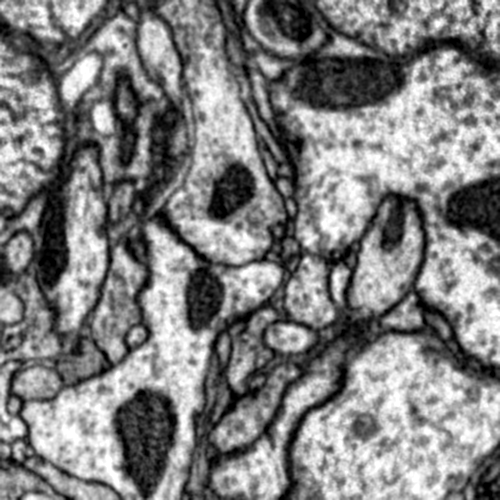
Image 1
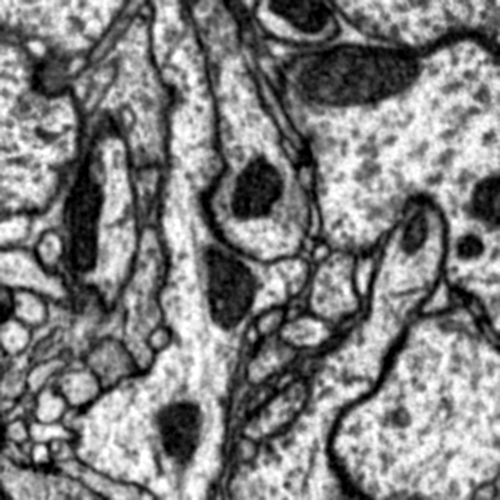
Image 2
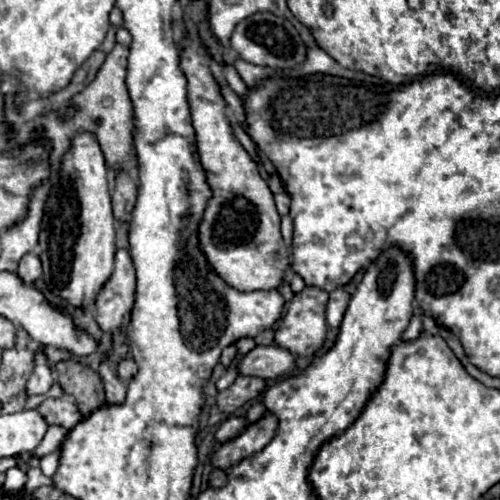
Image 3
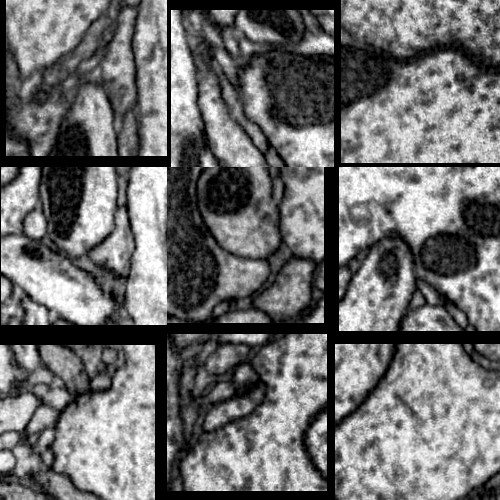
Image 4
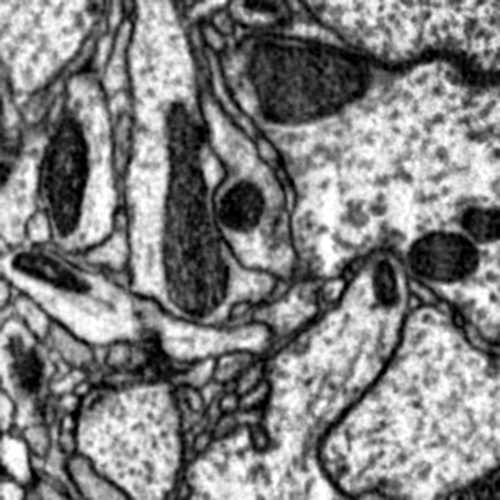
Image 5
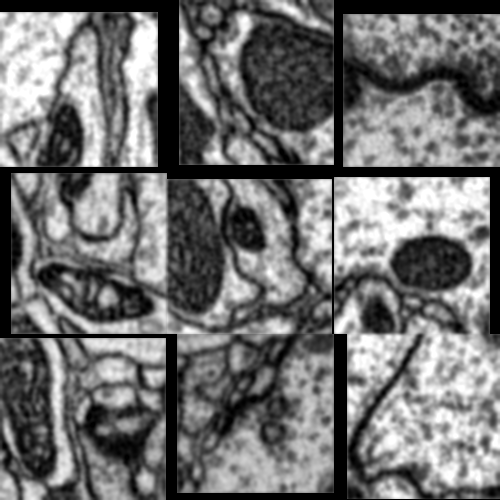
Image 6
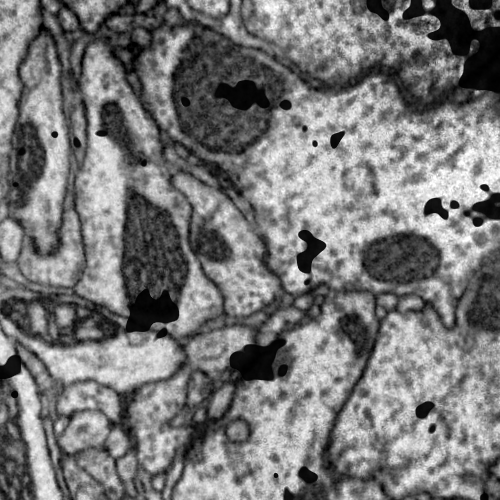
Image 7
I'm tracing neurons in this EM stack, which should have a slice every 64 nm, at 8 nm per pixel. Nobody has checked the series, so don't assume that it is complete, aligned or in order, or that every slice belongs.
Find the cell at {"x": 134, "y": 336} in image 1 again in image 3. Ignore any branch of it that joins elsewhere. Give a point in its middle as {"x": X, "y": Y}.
{"x": 128, "y": 369}

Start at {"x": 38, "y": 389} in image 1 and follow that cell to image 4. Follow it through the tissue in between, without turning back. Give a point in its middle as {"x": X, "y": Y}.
{"x": 57, "y": 397}

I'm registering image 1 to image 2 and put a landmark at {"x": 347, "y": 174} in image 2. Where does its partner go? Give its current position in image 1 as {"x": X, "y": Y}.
{"x": 323, "y": 181}

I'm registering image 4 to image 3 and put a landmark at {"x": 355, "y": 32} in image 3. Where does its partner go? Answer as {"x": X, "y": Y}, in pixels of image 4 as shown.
{"x": 365, "y": 3}

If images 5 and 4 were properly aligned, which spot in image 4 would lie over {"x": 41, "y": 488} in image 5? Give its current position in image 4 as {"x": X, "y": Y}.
{"x": 28, "y": 499}

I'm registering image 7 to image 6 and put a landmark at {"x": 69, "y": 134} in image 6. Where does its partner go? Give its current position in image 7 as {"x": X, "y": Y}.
{"x": 30, "y": 155}

